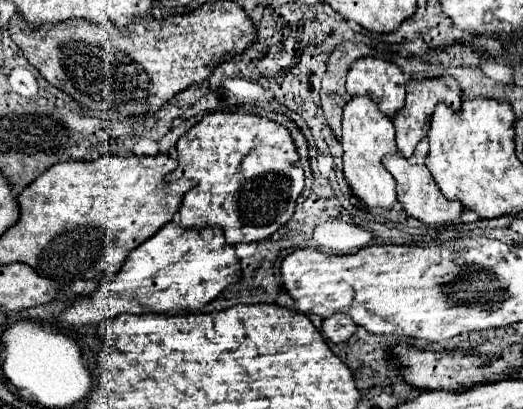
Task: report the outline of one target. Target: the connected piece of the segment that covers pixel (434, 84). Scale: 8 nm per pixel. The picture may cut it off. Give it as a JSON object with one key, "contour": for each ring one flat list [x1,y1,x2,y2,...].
{"contour":[[414,76,406,86,406,104,394,114,394,128,396,128,396,142,402,156,410,156,416,148,416,144,428,134,430,130,430,116,434,112,434,106,442,100,452,108,460,106,460,86,452,76,438,76,438,78,422,78]]}

